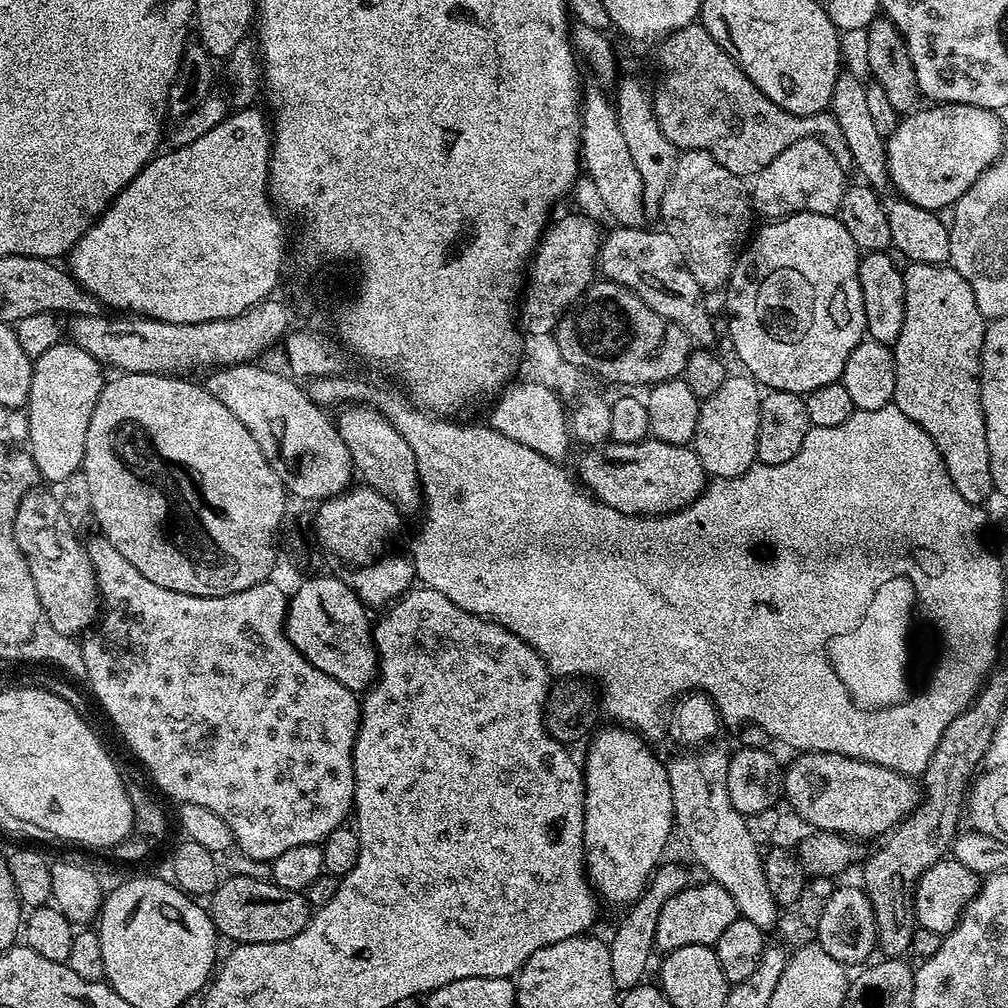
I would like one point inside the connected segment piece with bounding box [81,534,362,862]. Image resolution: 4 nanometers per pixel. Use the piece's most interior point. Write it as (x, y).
(209, 692)

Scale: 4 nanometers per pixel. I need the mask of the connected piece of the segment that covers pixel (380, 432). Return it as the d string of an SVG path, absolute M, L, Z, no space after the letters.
M344 406L335 417L336 429L350 450L353 469L365 485L381 492L386 499L402 514L419 513L422 508L422 489L418 462L410 442L398 434L398 430L388 418L376 413L374 409L361 406Z

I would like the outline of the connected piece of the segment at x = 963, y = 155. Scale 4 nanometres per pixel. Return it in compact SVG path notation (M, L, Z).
M945 103L926 107L905 115L894 134L887 137L887 170L889 183L899 195L922 209L938 212L940 208L947 209L955 205L956 200L974 184L981 173L999 159L1006 148L1004 126L993 109Z

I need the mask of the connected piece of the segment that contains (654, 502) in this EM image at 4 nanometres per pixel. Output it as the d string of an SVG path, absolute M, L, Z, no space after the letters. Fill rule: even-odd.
M655 438L633 444L605 443L592 446L580 456L578 480L606 506L631 516L665 516L694 502L704 491L706 473L691 447Z

